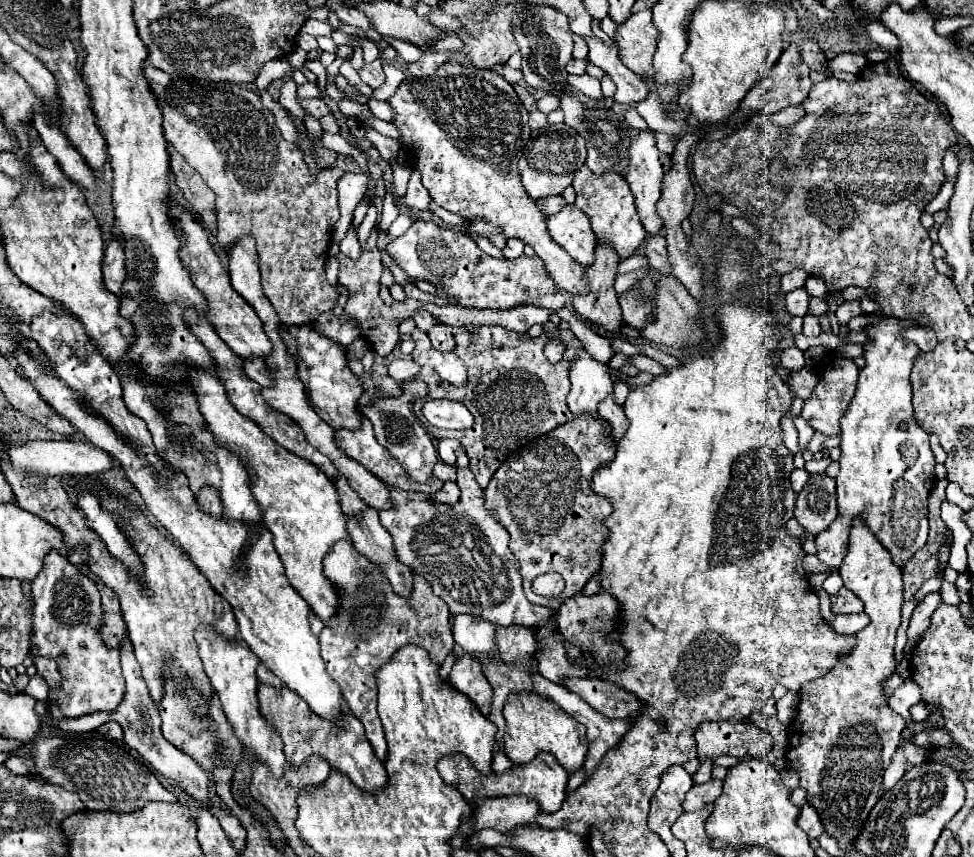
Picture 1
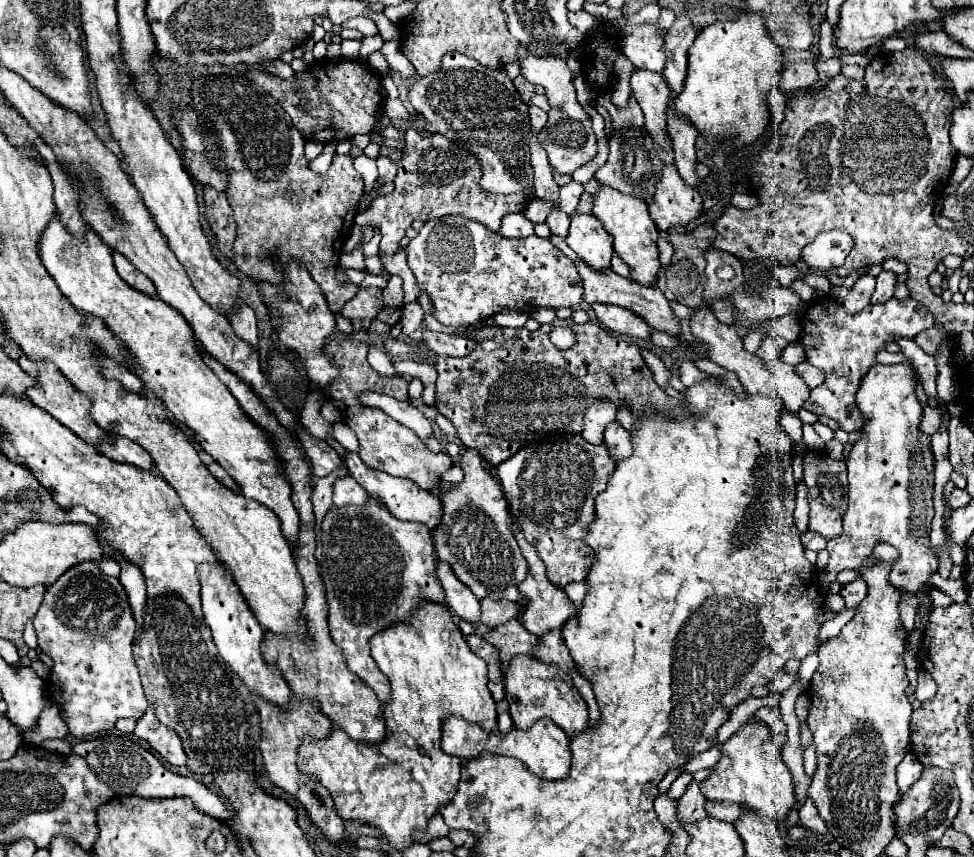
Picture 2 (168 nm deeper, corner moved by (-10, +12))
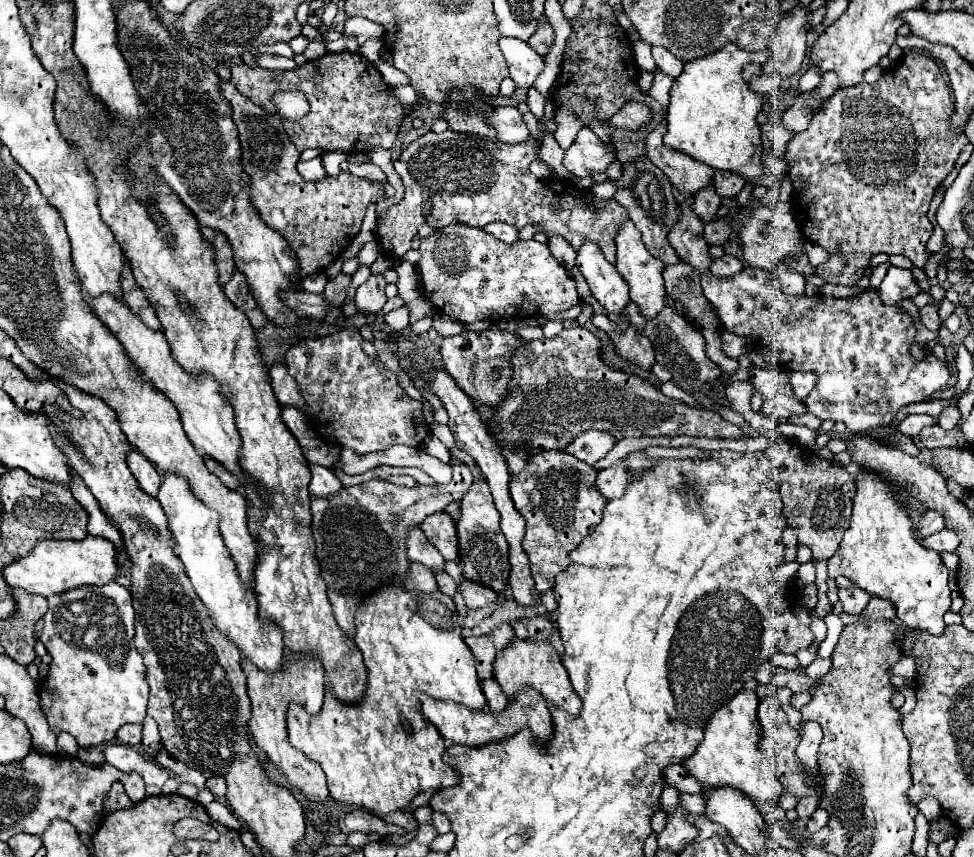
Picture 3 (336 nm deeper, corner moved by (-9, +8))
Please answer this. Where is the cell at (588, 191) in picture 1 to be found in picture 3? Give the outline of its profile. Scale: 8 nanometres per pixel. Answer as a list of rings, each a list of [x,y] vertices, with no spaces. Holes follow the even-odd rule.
[[[629,219],[625,223],[621,223],[617,237],[615,237],[615,245],[617,245],[617,271],[621,273],[621,277],[629,285],[631,301],[639,305],[643,317],[655,317],[665,305],[665,285],[663,285],[663,277],[661,277],[663,261],[653,257],[645,249],[639,231],[635,229],[635,225]]]

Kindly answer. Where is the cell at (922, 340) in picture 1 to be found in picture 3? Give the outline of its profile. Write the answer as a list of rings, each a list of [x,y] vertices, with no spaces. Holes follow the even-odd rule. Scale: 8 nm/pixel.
[[[753,267],[725,279],[703,273],[701,287],[703,295],[717,311],[725,331],[751,337],[757,345],[759,341],[761,345],[771,345],[777,349],[779,359],[793,365],[795,371],[815,371],[819,377],[817,385],[803,399],[803,403],[807,403],[807,411],[821,421],[841,421],[851,433],[867,433],[889,425],[901,407],[919,403],[949,383],[949,369],[935,355],[925,355],[923,361],[915,361],[911,357],[909,347],[915,339],[915,319],[901,307],[883,305],[875,291],[865,291],[853,299],[835,299],[827,295],[791,297],[781,291],[781,285],[773,273]]]

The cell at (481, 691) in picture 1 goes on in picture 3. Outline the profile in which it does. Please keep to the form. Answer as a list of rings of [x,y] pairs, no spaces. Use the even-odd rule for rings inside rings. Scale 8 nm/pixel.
[[[507,623],[497,627],[489,635],[465,637],[465,643],[469,645],[469,649],[477,659],[477,675],[481,681],[493,677],[493,661],[497,657],[497,651],[503,651],[513,641],[513,637],[515,637],[513,627]]]

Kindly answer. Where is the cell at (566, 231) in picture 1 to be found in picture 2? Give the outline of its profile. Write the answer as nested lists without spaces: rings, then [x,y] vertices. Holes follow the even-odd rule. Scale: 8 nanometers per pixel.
[[[572,215],[566,243],[588,267],[596,271],[610,267],[610,259],[614,255],[612,237],[594,215]]]

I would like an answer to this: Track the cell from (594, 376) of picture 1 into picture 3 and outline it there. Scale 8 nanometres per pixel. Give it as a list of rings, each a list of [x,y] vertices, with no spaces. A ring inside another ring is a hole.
[[[591,429],[591,431],[585,431],[583,435],[577,435],[565,451],[573,453],[585,463],[595,465],[613,449],[613,445],[615,445],[615,439],[611,439],[611,435],[607,435],[605,431]]]

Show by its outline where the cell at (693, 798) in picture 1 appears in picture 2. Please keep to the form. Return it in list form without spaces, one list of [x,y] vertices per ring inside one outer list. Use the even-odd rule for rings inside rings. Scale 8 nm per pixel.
[[[692,781],[692,783],[686,787],[686,793],[678,799],[678,805],[676,805],[678,823],[684,827],[686,823],[696,823],[696,821],[704,819],[704,817],[706,817],[704,801],[706,801],[706,797],[702,795],[698,783]]]

